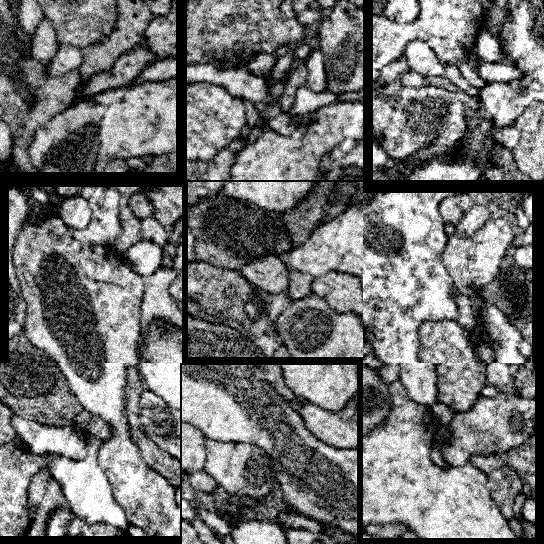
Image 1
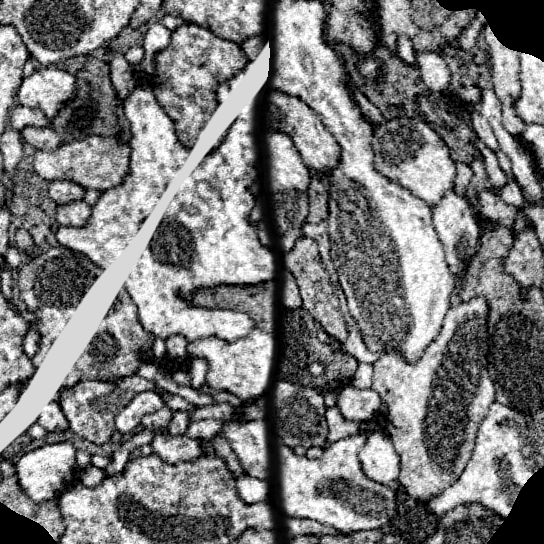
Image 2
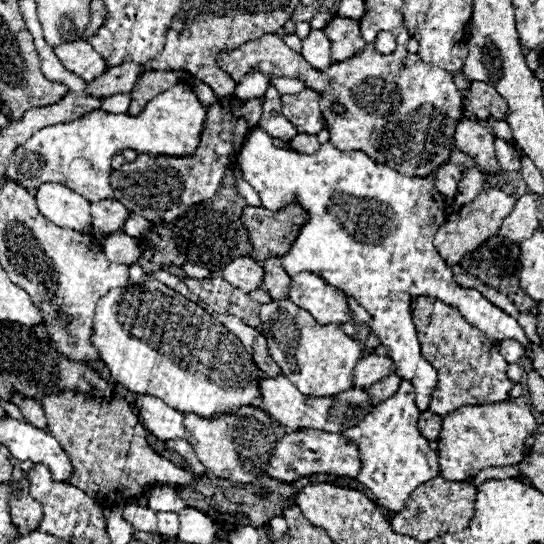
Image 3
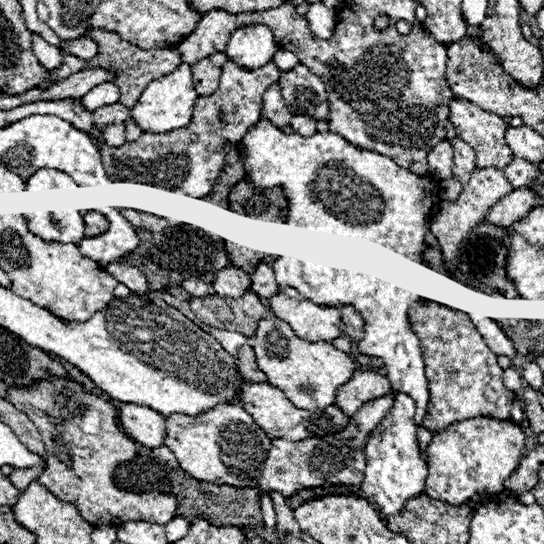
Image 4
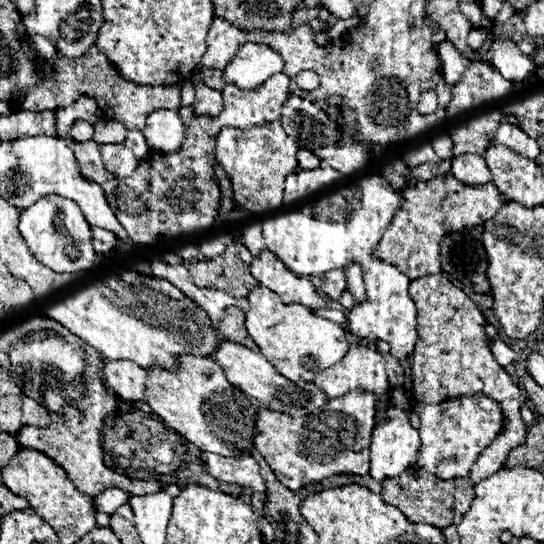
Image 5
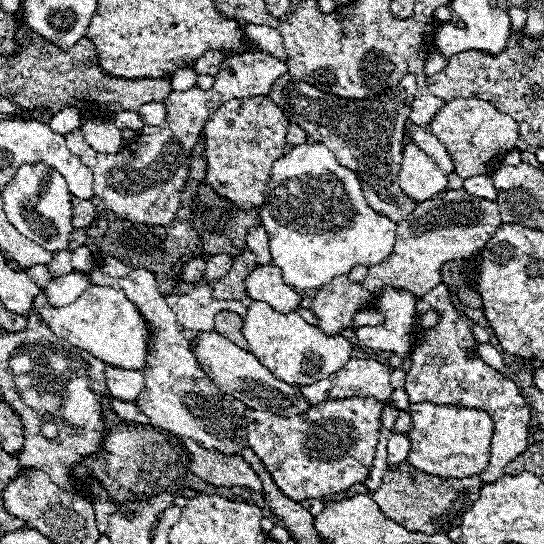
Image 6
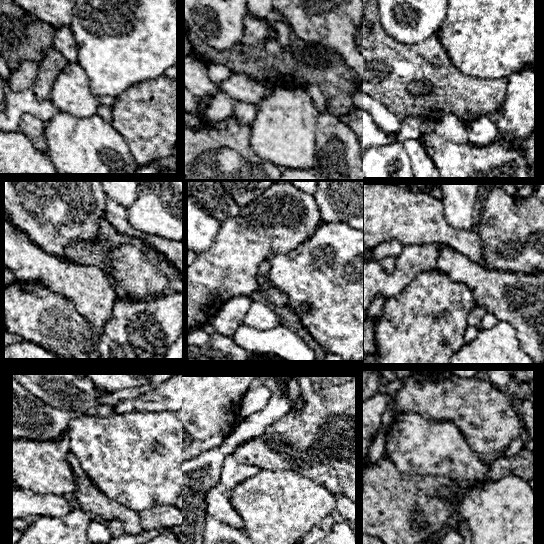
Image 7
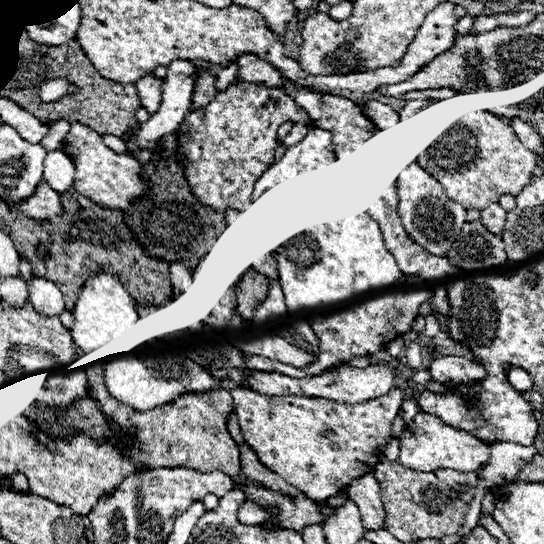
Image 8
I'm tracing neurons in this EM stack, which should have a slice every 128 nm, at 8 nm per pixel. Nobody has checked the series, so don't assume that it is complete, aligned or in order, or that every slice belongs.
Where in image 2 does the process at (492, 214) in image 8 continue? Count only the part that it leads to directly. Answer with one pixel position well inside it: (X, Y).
(97, 162)

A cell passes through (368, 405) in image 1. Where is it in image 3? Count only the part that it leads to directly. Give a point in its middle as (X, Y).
(280, 399)

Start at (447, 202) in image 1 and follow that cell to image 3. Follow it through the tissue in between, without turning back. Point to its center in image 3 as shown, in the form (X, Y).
(447, 177)

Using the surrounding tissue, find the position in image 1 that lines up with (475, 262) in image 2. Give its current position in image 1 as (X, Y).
(130, 406)

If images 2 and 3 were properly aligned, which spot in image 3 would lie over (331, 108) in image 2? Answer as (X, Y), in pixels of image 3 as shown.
(321, 447)

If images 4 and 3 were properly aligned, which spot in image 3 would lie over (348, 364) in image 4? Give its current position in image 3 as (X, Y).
(351, 348)

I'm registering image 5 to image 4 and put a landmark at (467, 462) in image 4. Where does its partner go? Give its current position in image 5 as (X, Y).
(467, 436)

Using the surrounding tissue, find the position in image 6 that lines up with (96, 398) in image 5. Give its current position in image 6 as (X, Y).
(104, 415)

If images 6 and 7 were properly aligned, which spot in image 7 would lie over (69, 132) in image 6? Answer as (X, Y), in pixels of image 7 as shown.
(421, 127)

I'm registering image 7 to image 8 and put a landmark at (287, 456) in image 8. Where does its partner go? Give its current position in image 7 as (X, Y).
(116, 475)

